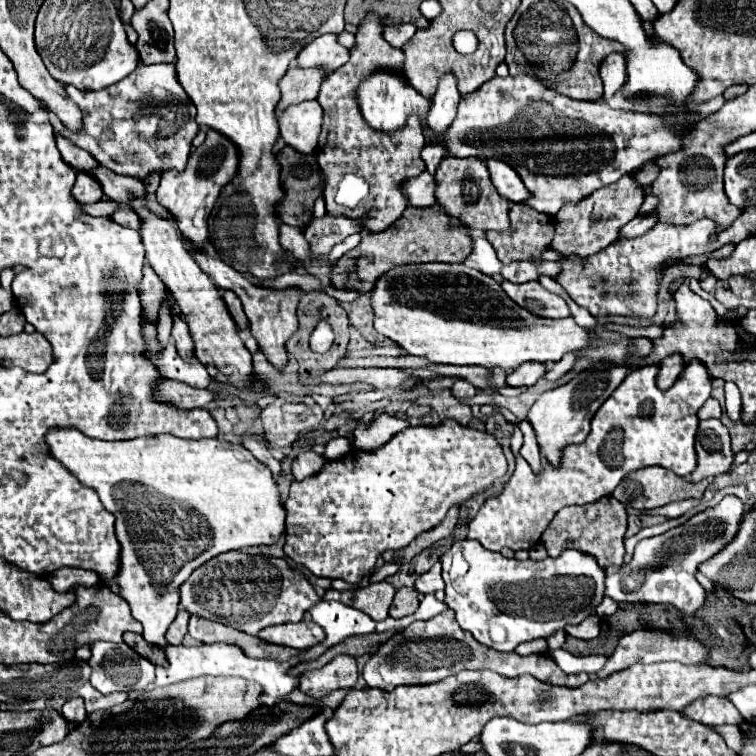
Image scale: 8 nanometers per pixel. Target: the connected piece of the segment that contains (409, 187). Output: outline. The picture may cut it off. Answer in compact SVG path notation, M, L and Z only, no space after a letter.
M427 171L401 183L401 191L405 193L411 207L431 207L435 203L433 187L433 175L429 175Z

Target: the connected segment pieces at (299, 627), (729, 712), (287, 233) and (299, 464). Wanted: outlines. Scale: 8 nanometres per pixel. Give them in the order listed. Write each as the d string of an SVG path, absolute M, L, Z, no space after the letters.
M305 619L299 623L283 623L283 625L265 627L257 633L257 637L267 643L279 643L293 649L307 649L323 639L323 629L317 623Z
M703 697L699 699L699 703L693 703L693 707L687 707L683 715L701 723L709 723L713 727L743 723L743 717L737 711L737 707L729 699L719 697Z
M281 223L279 225L279 241L283 245L283 249L293 251L297 261L309 261L309 247L305 237L299 233L299 229Z
M303 452L292 462L291 475L293 475L293 479L301 481L305 477L315 475L315 471L319 471L319 467L323 467L323 463L325 463L325 459L319 453Z

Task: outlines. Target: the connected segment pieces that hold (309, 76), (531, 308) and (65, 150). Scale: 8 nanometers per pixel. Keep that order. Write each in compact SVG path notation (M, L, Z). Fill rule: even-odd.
M291 65L283 75L283 79L279 81L281 99L277 103L277 115L281 115L289 105L297 105L307 99L317 99L323 79L325 79L325 73L317 67L301 69Z
M501 281L501 287L509 295L509 299L513 299L519 307L527 309L533 315L549 319L569 317L567 303L561 297L543 289L539 281L527 281L527 283Z
M55 131L55 137L57 137L57 147L59 147L59 151L63 153L63 159L65 159L75 171L93 171L93 169L99 167L99 163L97 163L87 151L79 149L79 147L75 147L75 145L71 145L71 143L67 143L67 139L63 139L63 137L59 135L59 131Z

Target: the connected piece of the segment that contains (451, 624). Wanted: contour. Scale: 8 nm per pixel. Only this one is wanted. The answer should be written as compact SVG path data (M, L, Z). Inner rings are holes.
M451 609L439 613L433 619L427 621L413 621L409 627L401 629L395 633L389 641L381 643L377 653L371 655L363 669L363 679L367 681L369 687L379 687L385 691L391 691L399 685L427 685L441 681L449 675L455 675L457 671L463 669L491 669L499 675L505 677L519 677L519 675L533 675L541 681L553 683L553 685L565 685L565 687L581 687L583 683L589 681L587 673L577 673L577 675L567 675L551 663L551 657L545 655L527 655L521 657L517 653L499 653L493 651L491 647L483 647L483 643L477 643L477 639L459 627L455 621L455 613Z

